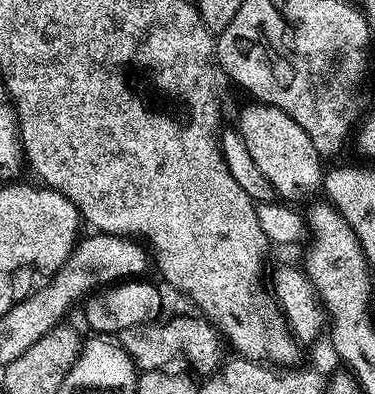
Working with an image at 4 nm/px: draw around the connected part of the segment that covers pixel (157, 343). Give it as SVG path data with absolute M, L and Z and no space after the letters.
M161 282L158 285L160 293L160 311L157 316L137 321L133 324L123 326L118 338L118 343L134 362L134 366L141 372L159 372L169 368L174 359L182 357L188 361L189 365L198 373L200 377L208 377L215 374L223 364L222 357L222 337L218 330L198 308L194 301L184 295L178 288L171 284Z

